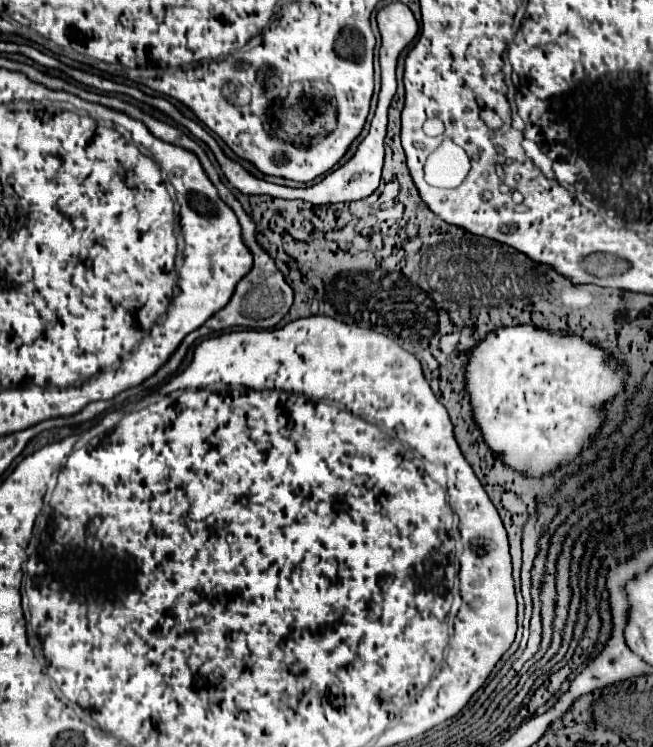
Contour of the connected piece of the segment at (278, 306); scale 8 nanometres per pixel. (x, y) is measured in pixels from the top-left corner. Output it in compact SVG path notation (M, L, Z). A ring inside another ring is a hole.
M230 197L228 201L230 201L230 207L234 209L234 213L238 215L238 221L242 225L242 233L244 233L242 237L246 237L246 245L250 245L250 251L254 253L254 269L236 285L236 291L234 291L234 297L230 299L230 305L226 305L226 309L218 311L210 321L206 321L206 325L212 331L222 331L222 329L230 329L230 327L272 329L290 311L290 307L294 303L294 291L286 283L282 271L276 267L276 261L270 257L270 253L256 241L256 223L252 221L252 217L242 209L242 205L236 197Z

